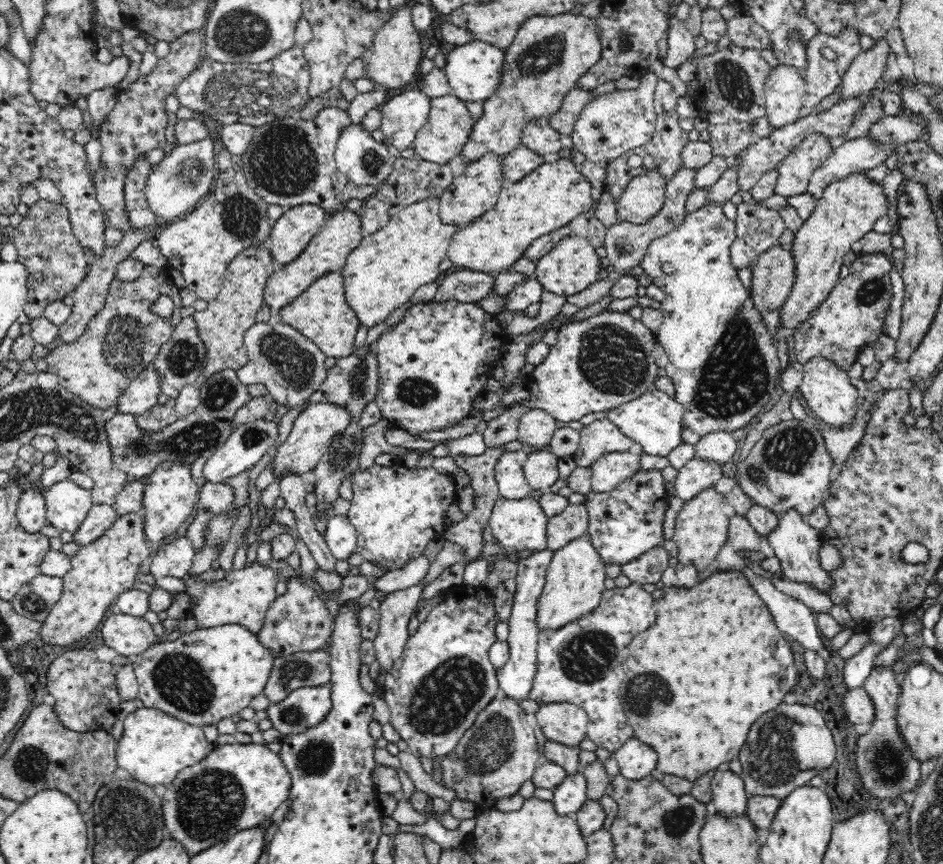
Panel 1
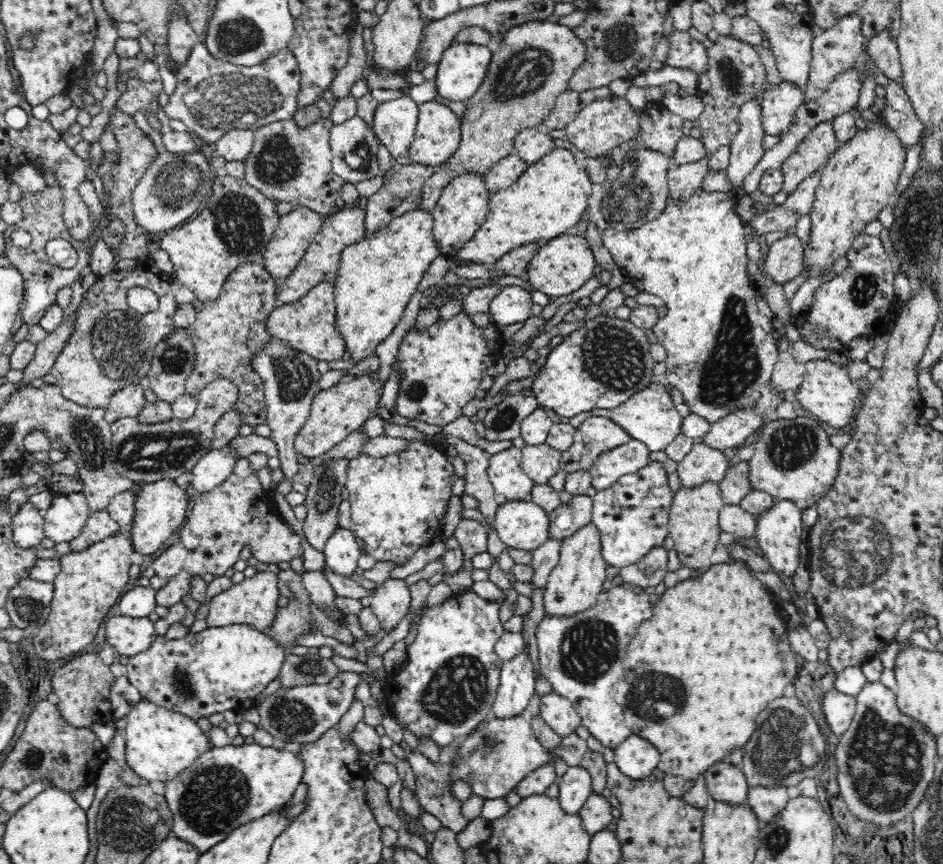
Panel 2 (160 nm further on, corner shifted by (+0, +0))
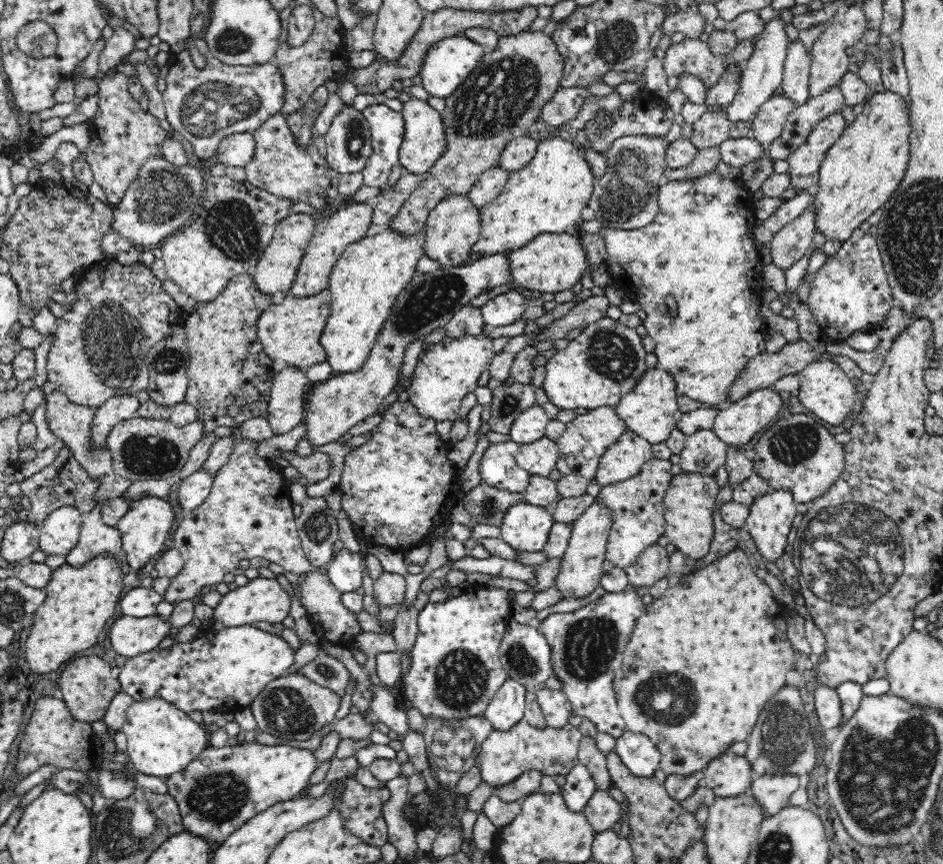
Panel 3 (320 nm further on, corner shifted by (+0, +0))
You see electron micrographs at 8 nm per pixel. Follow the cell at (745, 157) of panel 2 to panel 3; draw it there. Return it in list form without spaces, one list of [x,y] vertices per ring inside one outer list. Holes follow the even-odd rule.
[[[778,10],[778,14],[764,21],[764,28],[759,36],[754,41],[753,54],[748,60],[742,64],[742,74],[740,76],[740,90],[736,94],[736,98],[730,102],[728,107],[714,106],[710,108],[712,112],[725,116],[725,120],[752,121],[760,106],[765,104],[774,94],[775,91],[781,87],[784,75],[784,64],[789,47],[788,36],[786,35],[785,27],[787,24],[792,23],[792,11]]]

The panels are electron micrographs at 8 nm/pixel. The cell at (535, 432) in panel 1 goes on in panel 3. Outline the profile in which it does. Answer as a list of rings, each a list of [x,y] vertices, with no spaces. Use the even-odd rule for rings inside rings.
[[[534,402],[532,406],[524,409],[512,422],[510,426],[510,440],[519,445],[530,444],[535,440],[540,440],[545,435],[548,424],[548,416],[542,405]]]

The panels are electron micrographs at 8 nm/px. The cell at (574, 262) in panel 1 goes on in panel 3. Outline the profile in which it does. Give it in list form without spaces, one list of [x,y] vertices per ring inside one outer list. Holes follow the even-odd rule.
[[[566,233],[538,234],[524,246],[508,251],[506,263],[513,282],[528,290],[538,290],[543,293],[572,289],[572,286],[580,282],[582,276],[589,270],[586,251],[579,241],[579,236]]]

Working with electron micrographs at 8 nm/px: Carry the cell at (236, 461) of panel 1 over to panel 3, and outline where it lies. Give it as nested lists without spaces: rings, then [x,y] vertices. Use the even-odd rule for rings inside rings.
[[[198,469],[190,476],[181,480],[180,487],[177,492],[178,506],[183,512],[190,512],[197,509],[208,496],[210,486],[212,486],[213,474],[208,471]]]

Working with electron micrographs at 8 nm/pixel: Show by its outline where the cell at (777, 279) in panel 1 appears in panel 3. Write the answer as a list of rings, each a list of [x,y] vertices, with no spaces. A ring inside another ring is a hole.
[[[808,206],[800,216],[785,224],[770,242],[772,263],[785,271],[798,262],[812,247],[812,238],[817,232],[814,206]]]

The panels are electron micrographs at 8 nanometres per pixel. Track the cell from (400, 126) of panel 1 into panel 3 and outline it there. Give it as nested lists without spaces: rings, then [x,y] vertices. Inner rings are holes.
[[[385,104],[368,106],[361,111],[366,118],[370,128],[370,143],[372,143],[372,152],[366,160],[366,166],[362,170],[364,175],[364,185],[370,187],[381,187],[388,183],[388,177],[392,172],[392,166],[398,165],[398,150],[402,144],[402,135],[404,135],[404,118],[400,111],[391,110]]]

